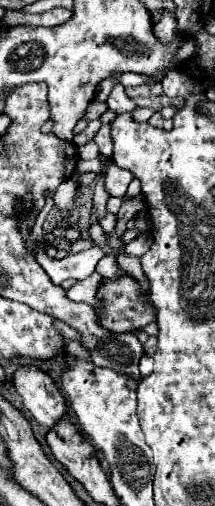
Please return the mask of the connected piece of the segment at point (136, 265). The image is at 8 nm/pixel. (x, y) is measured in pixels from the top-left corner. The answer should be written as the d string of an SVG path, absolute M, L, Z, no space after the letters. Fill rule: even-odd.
M120 254L120 256L118 256L118 266L120 266L120 268L126 272L126 274L134 276L134 278L140 282L140 286L142 286L144 294L148 292L148 280L146 280L146 276L144 276L144 272L142 272L142 268L140 268L140 262L138 262L138 258Z

